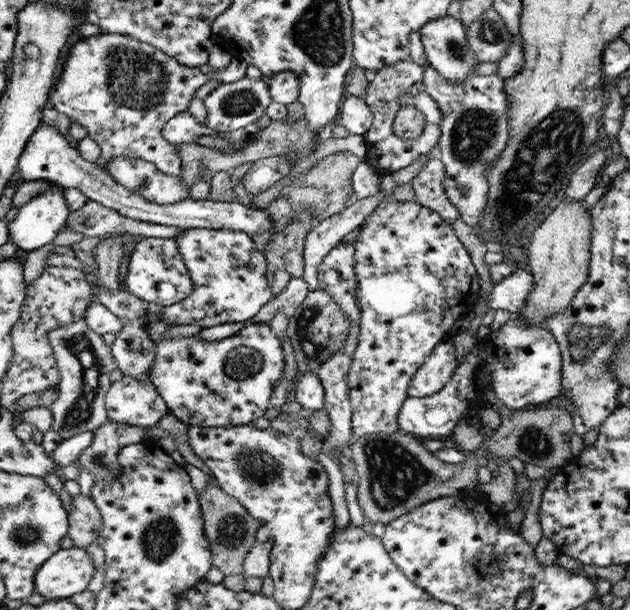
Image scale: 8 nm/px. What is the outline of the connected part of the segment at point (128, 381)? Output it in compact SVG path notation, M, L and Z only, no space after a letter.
M149 372L142 381L131 376L112 382L105 396L108 416L116 423L150 427L169 413L164 399L150 381Z

